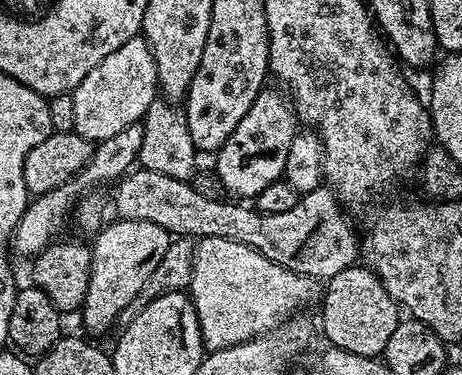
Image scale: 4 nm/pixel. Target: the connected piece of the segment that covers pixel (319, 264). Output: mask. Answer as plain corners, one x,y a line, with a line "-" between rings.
144,169
130,170
114,186
118,186
113,191
113,207
117,210
116,218
151,221
168,231
173,237
200,237
201,239
223,237
227,241
239,241
243,245
263,253
263,257
314,281
327,281
331,277
335,277
335,273
352,267
358,262
358,232
353,232
354,224
347,218
336,195
329,190
328,186
322,185
313,191
304,192
298,198
297,203
291,205
291,209
287,209
283,213
267,213
265,215
241,201
230,201
228,198
225,198
226,200
212,199
211,196
196,191
192,185
192,182
177,180
175,177
169,177
161,172

